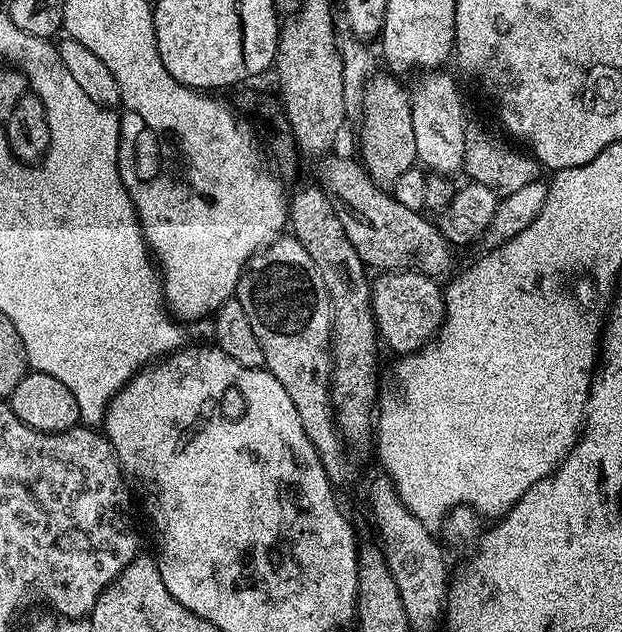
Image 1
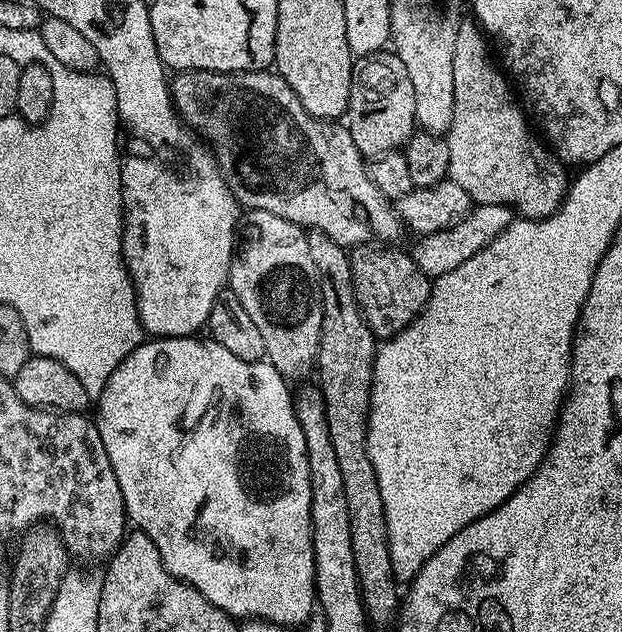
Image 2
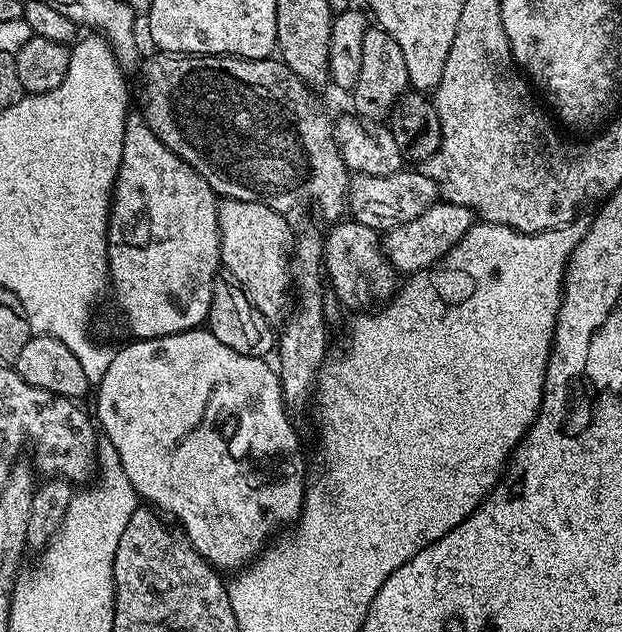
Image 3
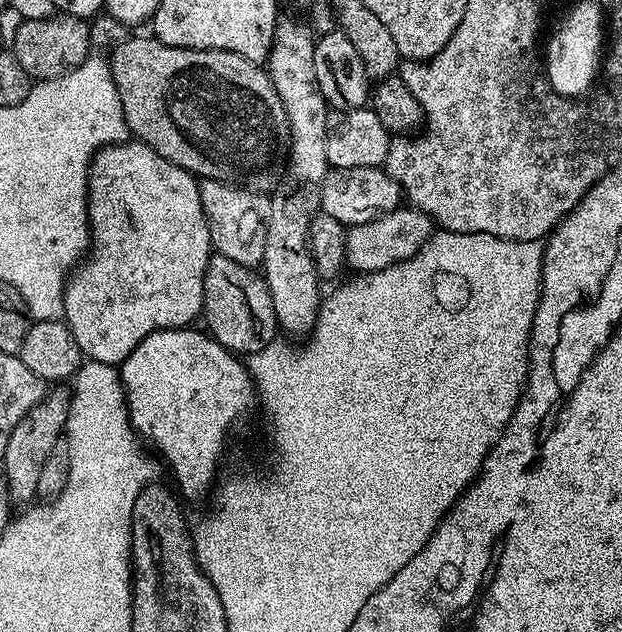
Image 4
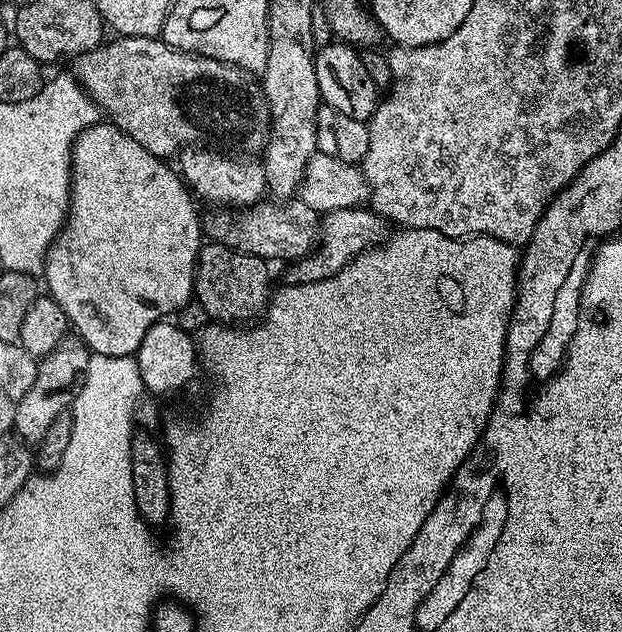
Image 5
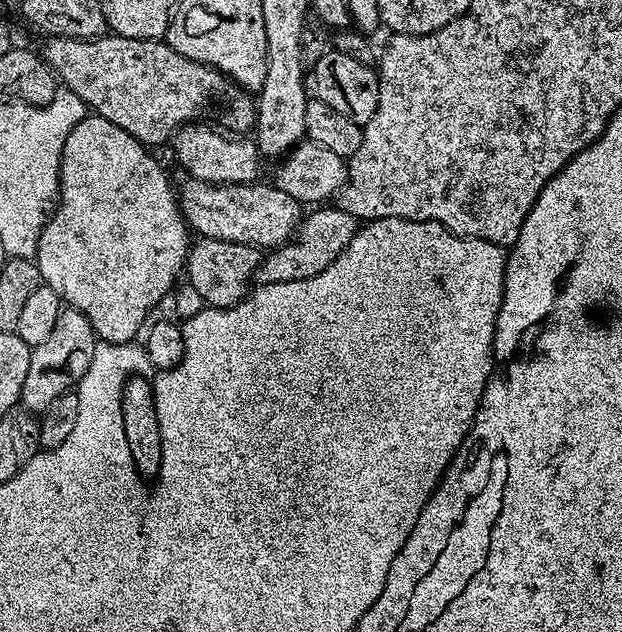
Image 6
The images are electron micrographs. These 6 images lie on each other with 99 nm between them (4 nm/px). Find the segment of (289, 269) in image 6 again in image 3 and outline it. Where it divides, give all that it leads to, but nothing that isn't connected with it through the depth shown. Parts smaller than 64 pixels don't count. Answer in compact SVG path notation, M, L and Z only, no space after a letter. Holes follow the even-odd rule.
M448 201L431 204L418 218L402 222L402 226L387 229L382 236L384 257L400 274L424 272L443 258L469 231L474 223L471 208L458 206Z

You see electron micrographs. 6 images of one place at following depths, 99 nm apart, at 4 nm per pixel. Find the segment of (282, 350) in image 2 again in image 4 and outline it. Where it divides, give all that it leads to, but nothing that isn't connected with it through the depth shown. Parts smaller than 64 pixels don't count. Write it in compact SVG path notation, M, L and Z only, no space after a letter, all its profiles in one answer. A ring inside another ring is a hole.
M200 180L199 185L202 210L208 223L215 255L231 258L233 262L238 262L253 270L259 269L264 263L264 226L266 223L266 208L261 197L247 188L234 184L220 184L217 180Z

